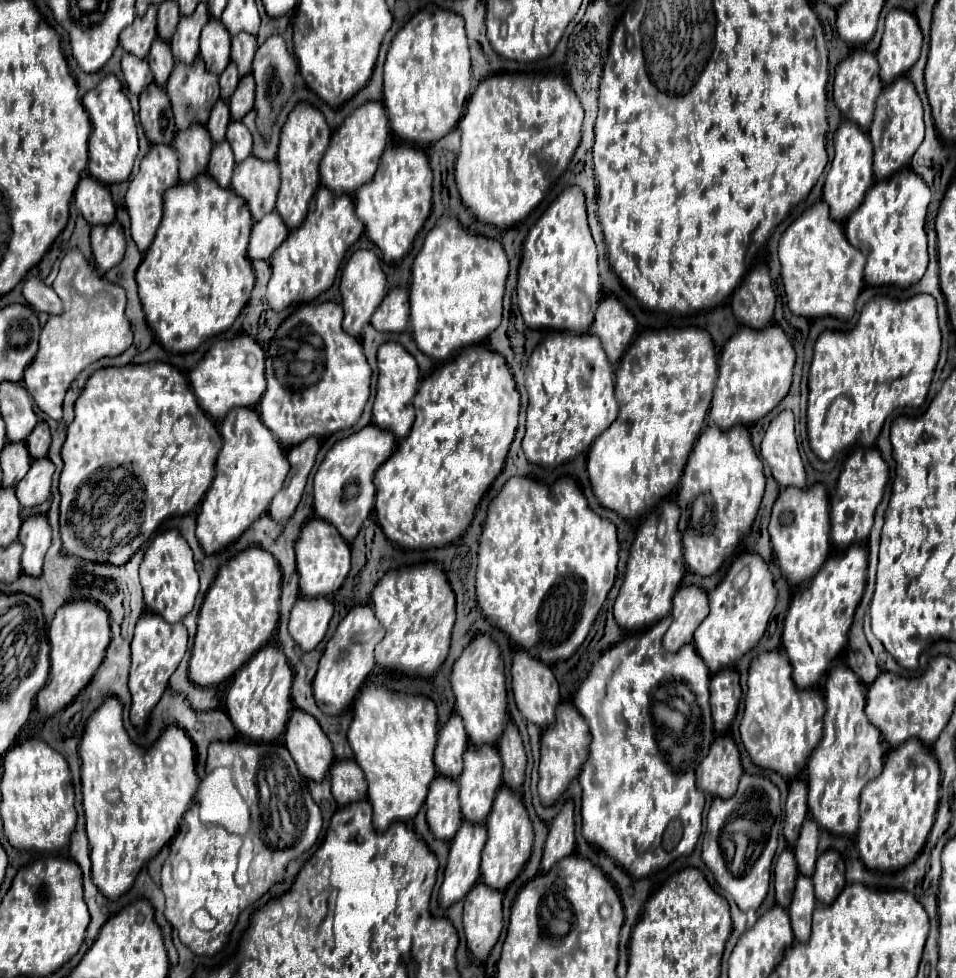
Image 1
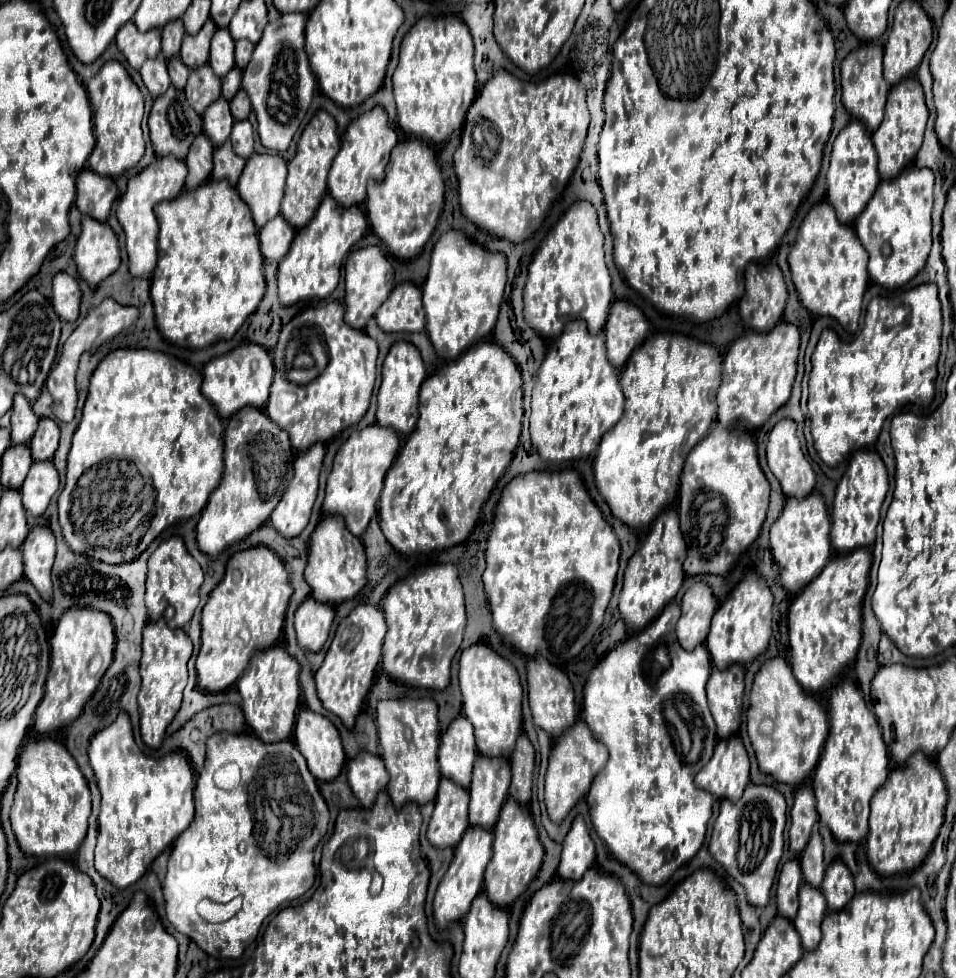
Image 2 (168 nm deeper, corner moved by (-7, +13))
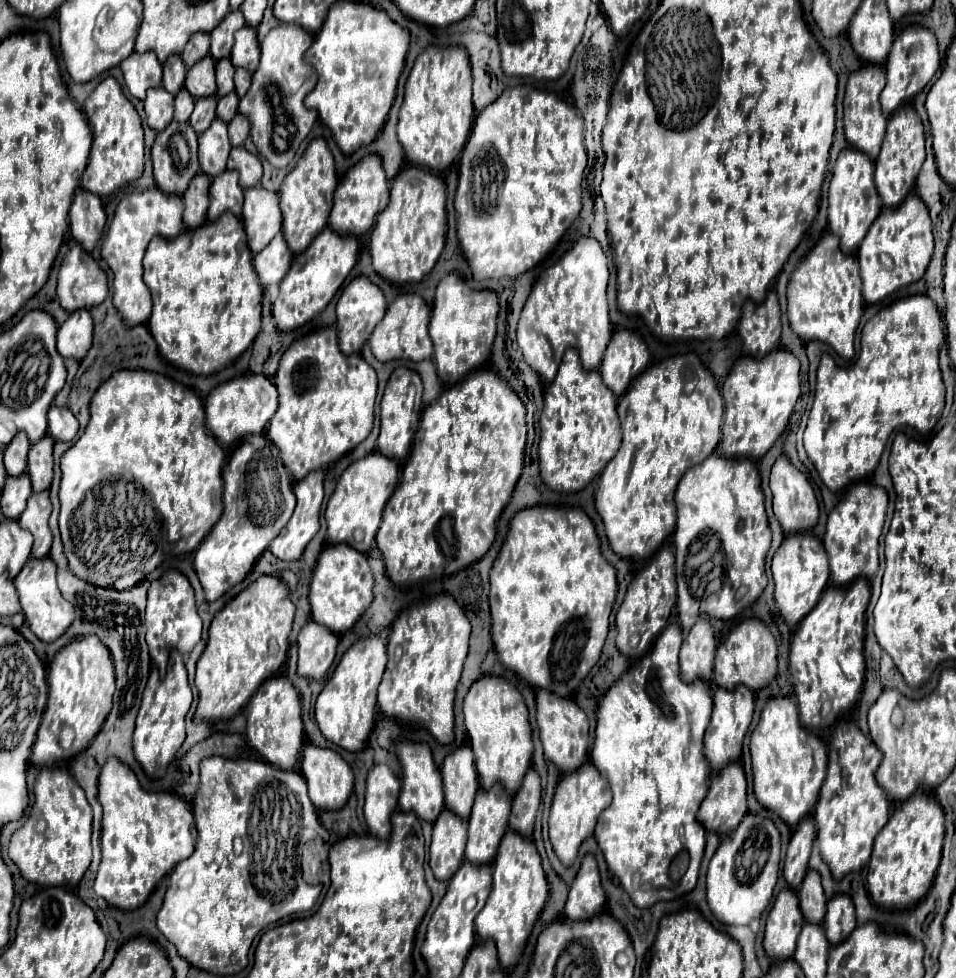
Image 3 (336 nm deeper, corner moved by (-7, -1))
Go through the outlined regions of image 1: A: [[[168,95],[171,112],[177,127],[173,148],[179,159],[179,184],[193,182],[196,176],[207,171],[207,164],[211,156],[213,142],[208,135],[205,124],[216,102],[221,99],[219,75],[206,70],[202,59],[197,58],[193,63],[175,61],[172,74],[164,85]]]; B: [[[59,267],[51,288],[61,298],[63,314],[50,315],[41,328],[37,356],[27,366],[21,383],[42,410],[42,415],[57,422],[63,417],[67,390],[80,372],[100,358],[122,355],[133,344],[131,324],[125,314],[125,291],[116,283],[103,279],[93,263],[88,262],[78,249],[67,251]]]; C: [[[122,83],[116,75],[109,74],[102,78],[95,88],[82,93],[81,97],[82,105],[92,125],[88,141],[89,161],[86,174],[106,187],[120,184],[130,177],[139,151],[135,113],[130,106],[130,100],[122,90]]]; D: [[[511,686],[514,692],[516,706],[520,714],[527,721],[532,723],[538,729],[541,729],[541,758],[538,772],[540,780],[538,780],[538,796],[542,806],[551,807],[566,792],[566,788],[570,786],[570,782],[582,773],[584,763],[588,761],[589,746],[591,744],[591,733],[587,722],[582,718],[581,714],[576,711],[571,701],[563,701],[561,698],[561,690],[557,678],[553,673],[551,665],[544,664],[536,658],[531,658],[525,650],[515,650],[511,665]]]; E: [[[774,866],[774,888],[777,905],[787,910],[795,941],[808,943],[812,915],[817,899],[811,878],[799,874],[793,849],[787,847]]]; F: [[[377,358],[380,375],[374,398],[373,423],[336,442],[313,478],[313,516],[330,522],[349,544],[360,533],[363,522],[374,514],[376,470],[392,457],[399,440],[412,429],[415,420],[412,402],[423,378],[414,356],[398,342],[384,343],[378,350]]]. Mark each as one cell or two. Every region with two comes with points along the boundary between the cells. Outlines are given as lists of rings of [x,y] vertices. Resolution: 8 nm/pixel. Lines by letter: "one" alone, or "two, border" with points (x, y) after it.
A: two, border (204, 125), (196, 123), (177, 131)
B: one
C: one
D: two, border (563, 702), (556, 707), (555, 721), (542, 730)
E: two, border (799, 874), (795, 880), (788, 910)
F: two, border (372, 423), (381, 429), (389, 430), (397, 442)

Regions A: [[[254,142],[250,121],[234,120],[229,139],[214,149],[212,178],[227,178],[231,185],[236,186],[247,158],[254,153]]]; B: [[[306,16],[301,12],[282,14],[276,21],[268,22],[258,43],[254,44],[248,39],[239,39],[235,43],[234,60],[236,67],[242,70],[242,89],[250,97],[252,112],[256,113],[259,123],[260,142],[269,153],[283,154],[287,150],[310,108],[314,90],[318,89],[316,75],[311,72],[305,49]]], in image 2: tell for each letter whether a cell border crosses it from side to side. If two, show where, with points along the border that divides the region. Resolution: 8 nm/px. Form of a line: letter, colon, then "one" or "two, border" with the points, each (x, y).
A: two, border (227, 140), (233, 146), (233, 150), (246, 159)
B: two, border (256, 44), (250, 57), (243, 70)

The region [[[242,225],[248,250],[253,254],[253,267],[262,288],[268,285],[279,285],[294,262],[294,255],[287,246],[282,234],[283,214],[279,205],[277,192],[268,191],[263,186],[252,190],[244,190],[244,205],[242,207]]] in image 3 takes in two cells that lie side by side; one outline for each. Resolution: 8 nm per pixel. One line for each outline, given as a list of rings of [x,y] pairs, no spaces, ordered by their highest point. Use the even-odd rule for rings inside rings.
[[[263,186],[244,190],[241,220],[248,250],[255,256],[282,232],[283,214],[278,193],[272,193]]]
[[[280,232],[260,253],[253,257],[253,267],[262,288],[281,284],[292,262],[294,262],[294,255]]]

